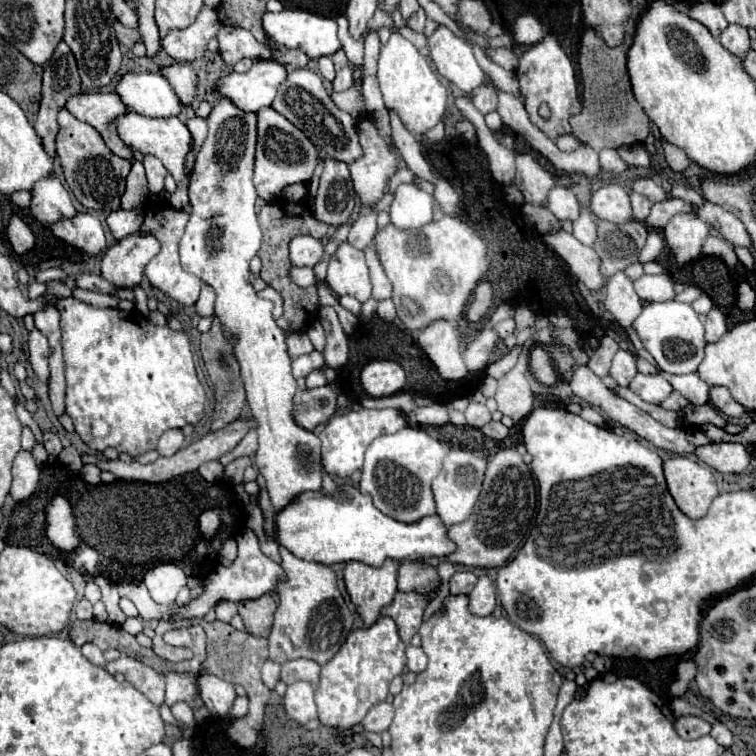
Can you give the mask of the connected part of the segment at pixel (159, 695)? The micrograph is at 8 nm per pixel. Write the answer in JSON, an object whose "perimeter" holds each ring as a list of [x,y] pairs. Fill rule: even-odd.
{"perimeter":[[[121,656],[119,660],[113,660],[105,666],[111,674],[123,674],[127,682],[131,682],[139,692],[143,692],[153,704],[161,706],[163,704],[163,696],[165,696],[165,680],[161,674],[157,674],[151,666],[129,658],[129,656]]]}

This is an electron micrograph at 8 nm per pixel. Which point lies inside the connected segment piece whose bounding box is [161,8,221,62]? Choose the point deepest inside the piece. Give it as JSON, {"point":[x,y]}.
{"point":[185,45]}

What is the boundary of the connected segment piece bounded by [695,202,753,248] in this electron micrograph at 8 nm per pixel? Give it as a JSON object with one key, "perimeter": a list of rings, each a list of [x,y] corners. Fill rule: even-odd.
{"perimeter":[[[705,202],[703,206],[695,208],[695,214],[705,220],[707,224],[711,224],[717,232],[721,232],[721,236],[725,240],[729,240],[733,246],[743,246],[743,248],[753,248],[753,242],[743,226],[743,222],[739,218],[735,218],[731,212],[727,212],[725,208]]]}

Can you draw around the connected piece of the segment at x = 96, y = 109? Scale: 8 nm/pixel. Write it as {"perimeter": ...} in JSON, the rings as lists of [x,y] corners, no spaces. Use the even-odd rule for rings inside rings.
{"perimeter":[[[91,92],[91,94],[77,94],[71,96],[65,104],[65,108],[81,122],[87,122],[89,126],[93,126],[105,140],[107,148],[121,156],[131,160],[131,148],[127,148],[115,130],[113,118],[125,112],[125,106],[121,104],[119,96],[111,94],[103,94],[103,92]]]}

